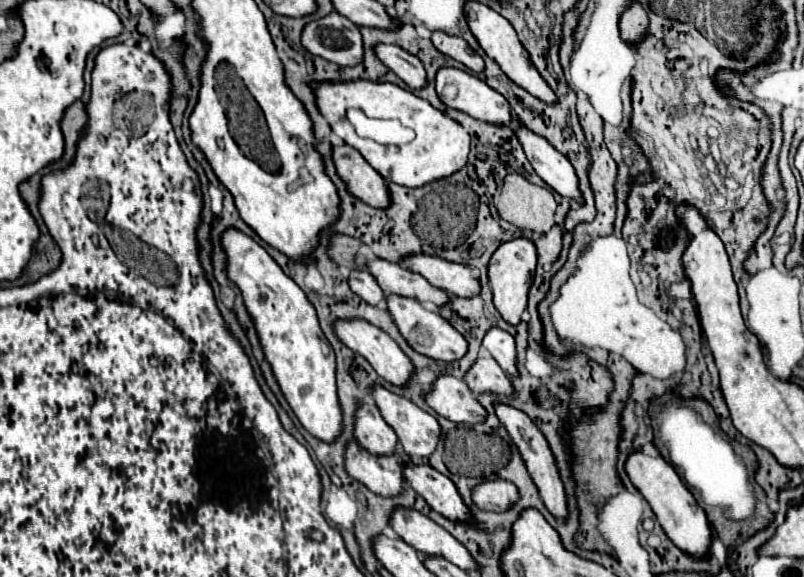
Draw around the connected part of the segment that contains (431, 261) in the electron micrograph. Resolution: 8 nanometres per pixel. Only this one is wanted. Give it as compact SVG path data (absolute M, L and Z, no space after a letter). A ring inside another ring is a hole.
M410 253L410 255L402 257L400 265L422 275L426 281L430 281L432 287L444 289L458 297L472 297L472 295L480 293L478 279L470 273L470 269L466 265L446 261L438 255Z

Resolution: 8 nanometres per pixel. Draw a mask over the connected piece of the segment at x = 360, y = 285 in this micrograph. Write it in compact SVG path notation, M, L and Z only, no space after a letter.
M366 269L350 271L348 285L358 297L362 297L370 305L378 305L380 301L384 301L384 291L378 287L378 283L374 283L374 277Z

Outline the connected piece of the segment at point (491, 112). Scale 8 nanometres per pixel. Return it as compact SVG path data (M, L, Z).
M442 67L436 73L436 93L446 107L464 111L464 113L472 115L474 119L488 121L494 125L510 125L510 103L498 91L490 89L476 75L470 75L462 69L454 69L454 67Z

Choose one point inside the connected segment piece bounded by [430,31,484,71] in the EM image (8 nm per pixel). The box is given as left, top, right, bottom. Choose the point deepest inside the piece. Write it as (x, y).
(452, 46)

